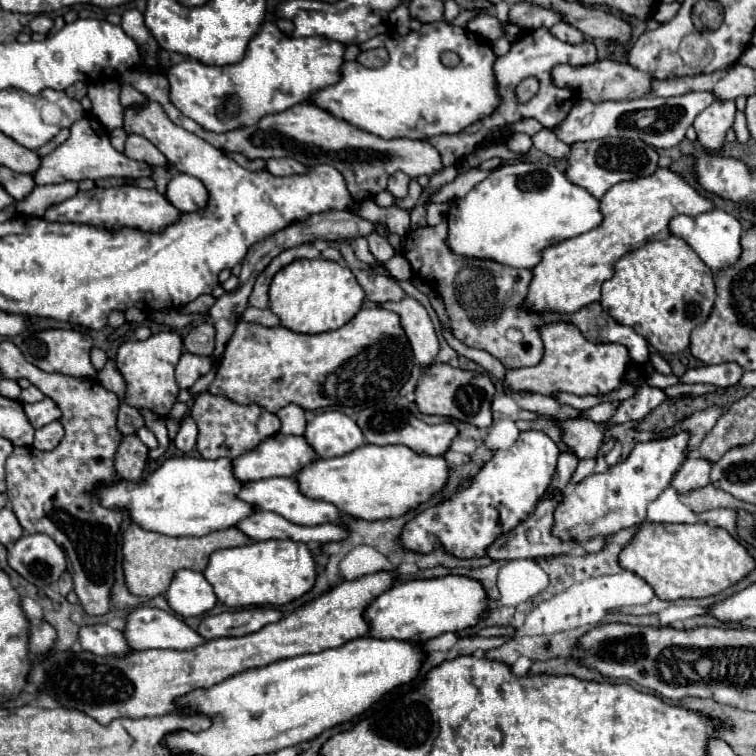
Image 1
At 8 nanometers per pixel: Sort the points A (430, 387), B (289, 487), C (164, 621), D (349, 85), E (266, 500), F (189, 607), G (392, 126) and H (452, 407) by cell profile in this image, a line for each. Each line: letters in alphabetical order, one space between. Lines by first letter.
A H
B E
C
D G
F

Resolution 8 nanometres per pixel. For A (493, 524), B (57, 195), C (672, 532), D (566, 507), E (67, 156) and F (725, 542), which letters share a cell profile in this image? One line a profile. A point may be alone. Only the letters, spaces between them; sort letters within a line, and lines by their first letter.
A
B
C F
D
E

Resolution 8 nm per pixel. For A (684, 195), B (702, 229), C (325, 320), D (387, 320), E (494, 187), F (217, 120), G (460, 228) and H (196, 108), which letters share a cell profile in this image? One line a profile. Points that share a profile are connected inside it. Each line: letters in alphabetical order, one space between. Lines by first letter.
A
B
C
D
E G
F H

